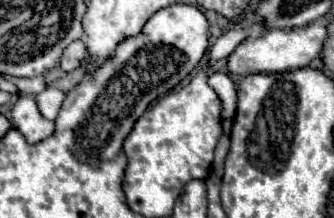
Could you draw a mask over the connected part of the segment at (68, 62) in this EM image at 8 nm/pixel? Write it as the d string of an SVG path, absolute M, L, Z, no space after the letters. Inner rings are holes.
M74 40L74 42L64 50L64 54L62 54L62 62L60 62L62 70L64 70L64 72L74 72L74 70L84 62L86 52L88 52L88 50L86 50L84 42L82 42L82 40Z

